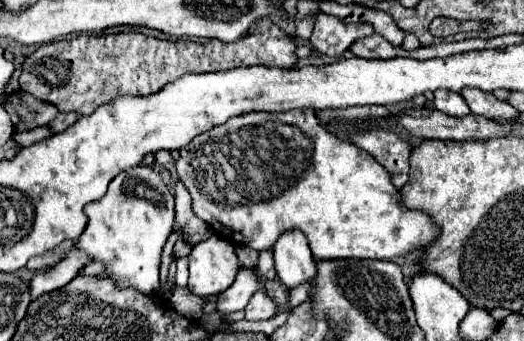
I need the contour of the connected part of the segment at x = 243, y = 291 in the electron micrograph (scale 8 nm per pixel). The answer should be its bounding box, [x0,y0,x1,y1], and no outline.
[216,269,258,317]

